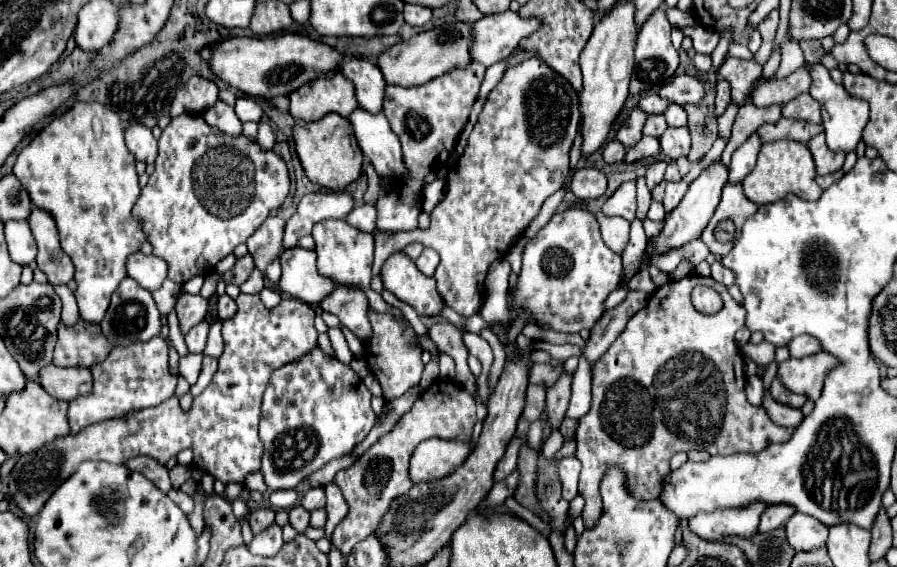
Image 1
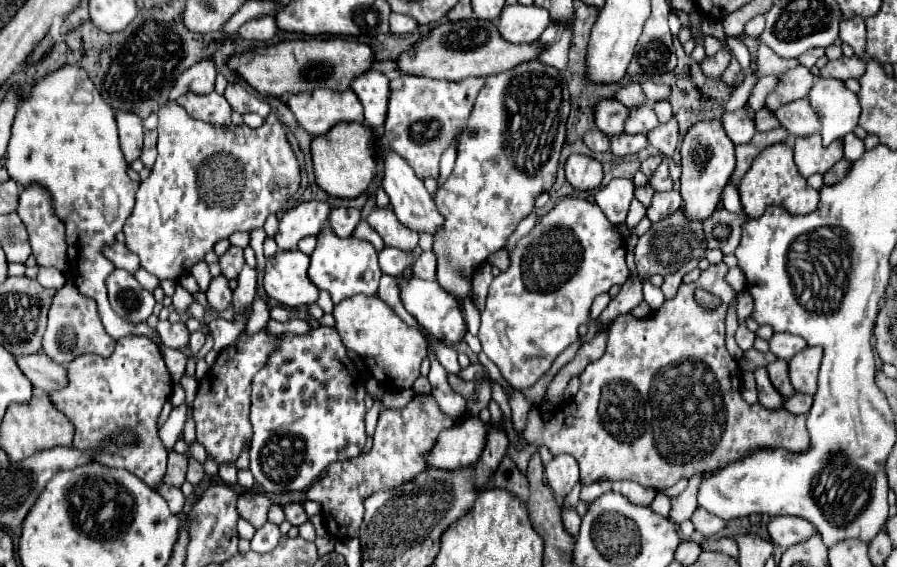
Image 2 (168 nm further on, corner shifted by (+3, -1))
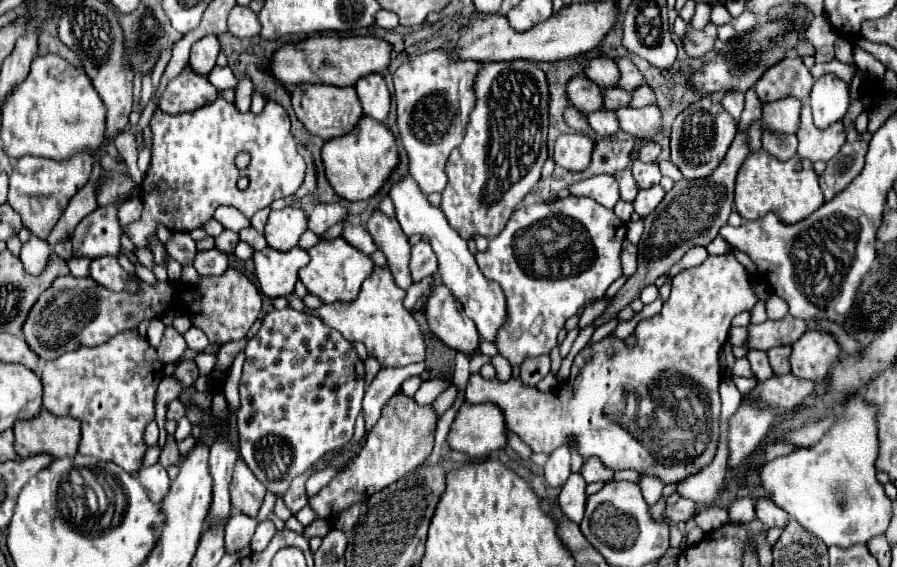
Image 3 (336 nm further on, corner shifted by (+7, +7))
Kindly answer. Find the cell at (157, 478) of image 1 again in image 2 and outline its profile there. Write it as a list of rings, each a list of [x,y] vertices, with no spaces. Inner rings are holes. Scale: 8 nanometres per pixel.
[[[127,335],[117,339],[111,357],[81,355],[67,365],[69,385],[61,391],[51,393],[53,405],[65,413],[65,417],[75,425],[73,447],[77,449],[97,449],[109,435],[117,429],[133,429],[139,443],[113,447],[109,445],[105,453],[97,453],[95,461],[107,467],[121,467],[135,473],[151,489],[159,489],[167,471],[167,449],[157,435],[157,419],[163,405],[169,401],[173,391],[171,375],[165,367],[159,347],[141,335]]]

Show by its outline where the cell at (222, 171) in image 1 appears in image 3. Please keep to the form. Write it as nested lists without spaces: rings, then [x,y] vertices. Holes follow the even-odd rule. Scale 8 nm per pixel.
[[[221,93],[207,107],[191,113],[167,115],[157,109],[151,119],[151,167],[141,185],[143,215],[139,221],[127,225],[125,233],[137,247],[145,249],[147,237],[155,235],[157,223],[163,223],[171,231],[193,231],[209,221],[219,205],[237,207],[251,219],[255,211],[271,205],[275,199],[291,197],[303,183],[305,161],[295,147],[289,127],[287,111],[271,99],[265,103],[261,115],[241,113]],[[239,151],[251,155],[251,163],[243,171],[233,163]],[[239,177],[249,179],[249,187],[243,191],[237,187]]]

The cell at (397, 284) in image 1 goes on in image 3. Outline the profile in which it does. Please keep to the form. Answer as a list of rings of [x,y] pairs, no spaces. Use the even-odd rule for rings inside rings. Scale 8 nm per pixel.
[[[437,285],[427,301],[425,315],[431,331],[451,349],[473,355],[479,351],[479,335],[473,321],[465,315],[461,303],[453,299],[445,285]]]

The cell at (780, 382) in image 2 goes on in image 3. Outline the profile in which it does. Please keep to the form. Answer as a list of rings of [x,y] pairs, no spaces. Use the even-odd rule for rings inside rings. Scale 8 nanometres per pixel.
[[[783,345],[783,347],[773,347],[767,351],[769,355],[769,365],[773,369],[775,375],[787,375],[791,373],[789,367],[789,355],[791,355],[791,345]]]

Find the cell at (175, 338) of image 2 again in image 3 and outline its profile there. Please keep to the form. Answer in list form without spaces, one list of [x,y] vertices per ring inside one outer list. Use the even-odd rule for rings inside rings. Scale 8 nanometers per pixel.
[[[167,327],[161,339],[161,345],[157,349],[157,355],[161,359],[161,365],[169,365],[169,363],[179,363],[183,353],[185,353],[187,345],[183,335],[179,335],[173,327]]]

